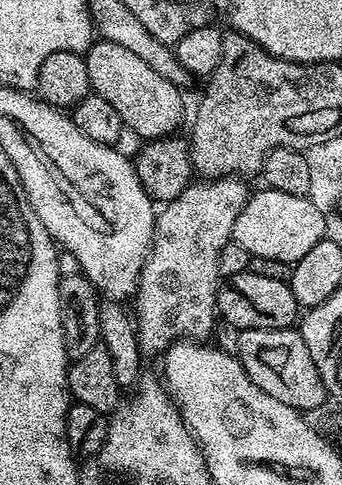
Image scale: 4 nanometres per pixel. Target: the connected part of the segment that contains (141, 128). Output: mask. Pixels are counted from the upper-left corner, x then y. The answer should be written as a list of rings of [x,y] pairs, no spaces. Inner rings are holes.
[[[102,40],[92,41],[85,51],[89,80],[94,93],[105,96],[113,108],[117,108],[124,127],[140,140],[170,138],[183,122],[183,98],[180,87],[174,86],[165,76],[160,76],[133,52]]]

